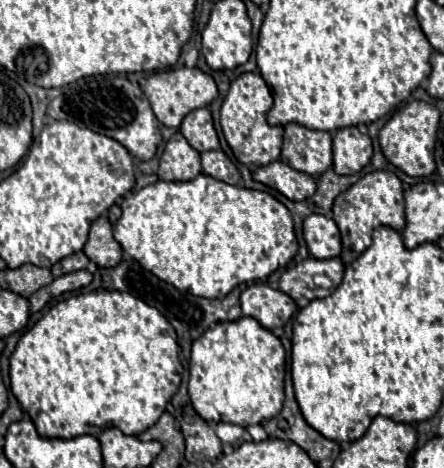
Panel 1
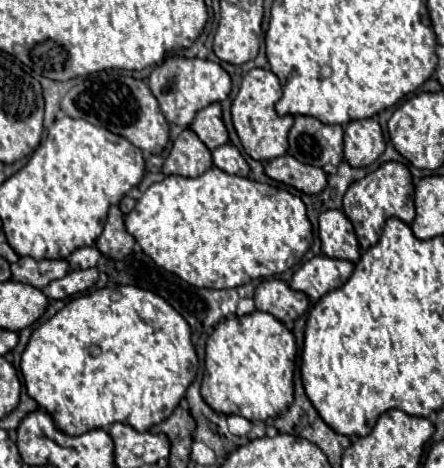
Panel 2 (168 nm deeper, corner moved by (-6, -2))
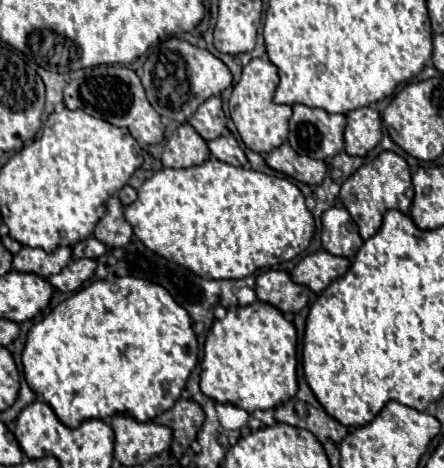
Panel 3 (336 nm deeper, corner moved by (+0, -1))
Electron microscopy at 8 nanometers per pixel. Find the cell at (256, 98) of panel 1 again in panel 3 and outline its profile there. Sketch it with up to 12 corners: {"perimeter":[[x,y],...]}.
{"perimeter":[[252,59],[230,97],[246,147],[270,153],[288,139],[290,105],[272,101],[278,67]]}

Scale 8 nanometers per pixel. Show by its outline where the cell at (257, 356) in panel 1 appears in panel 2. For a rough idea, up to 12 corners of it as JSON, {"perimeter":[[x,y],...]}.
{"perimeter":[[256,310],[206,340],[202,398],[266,422],[294,400],[294,334]]}

